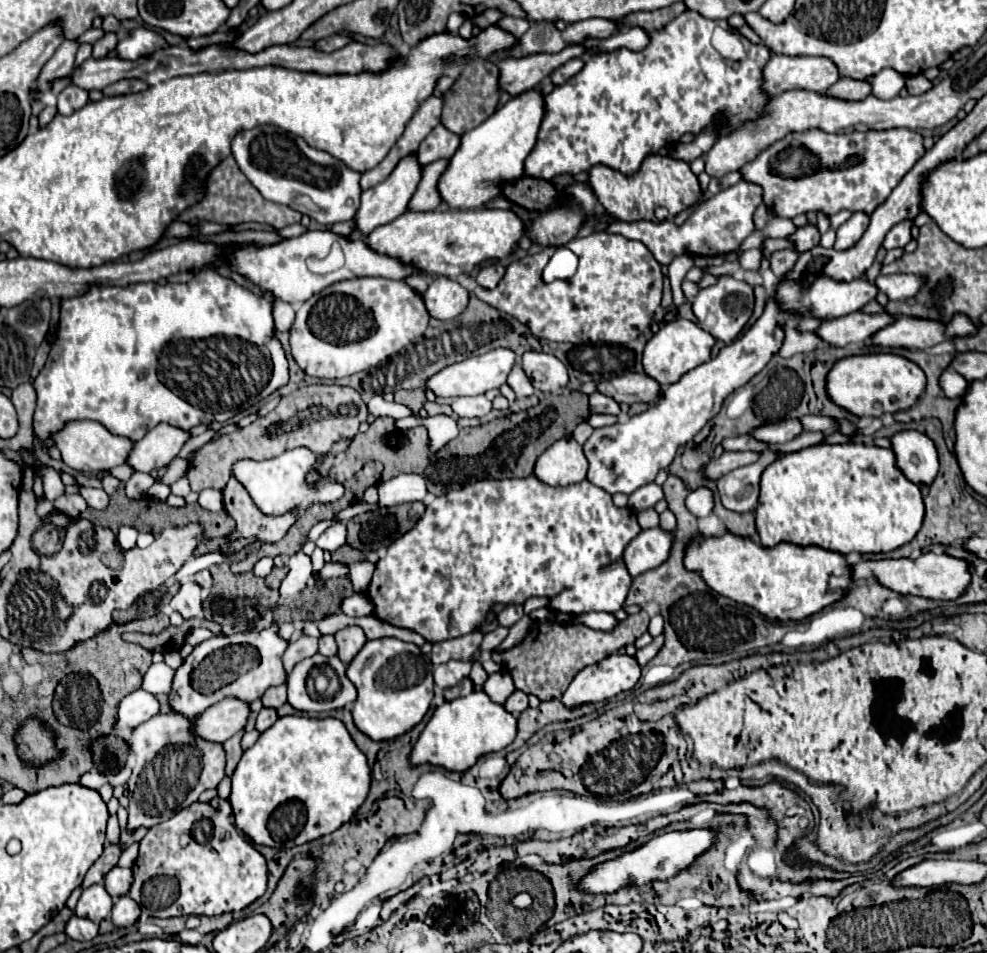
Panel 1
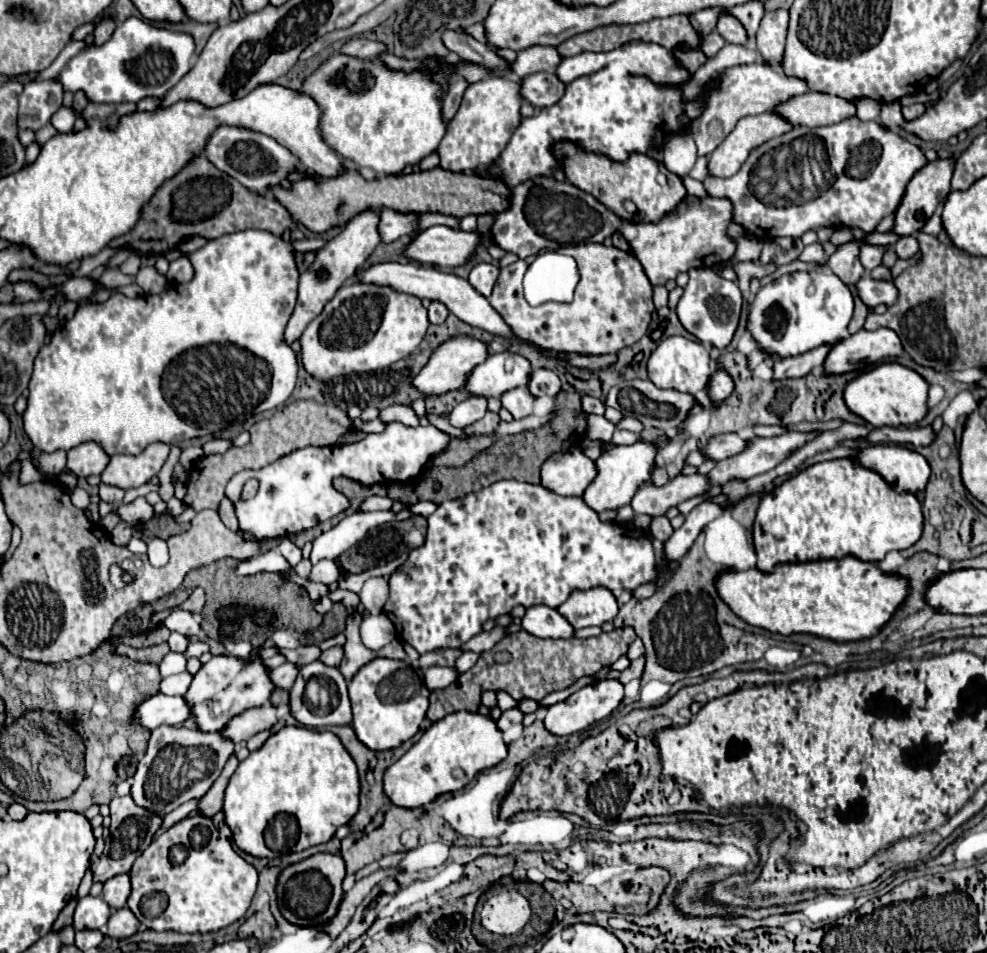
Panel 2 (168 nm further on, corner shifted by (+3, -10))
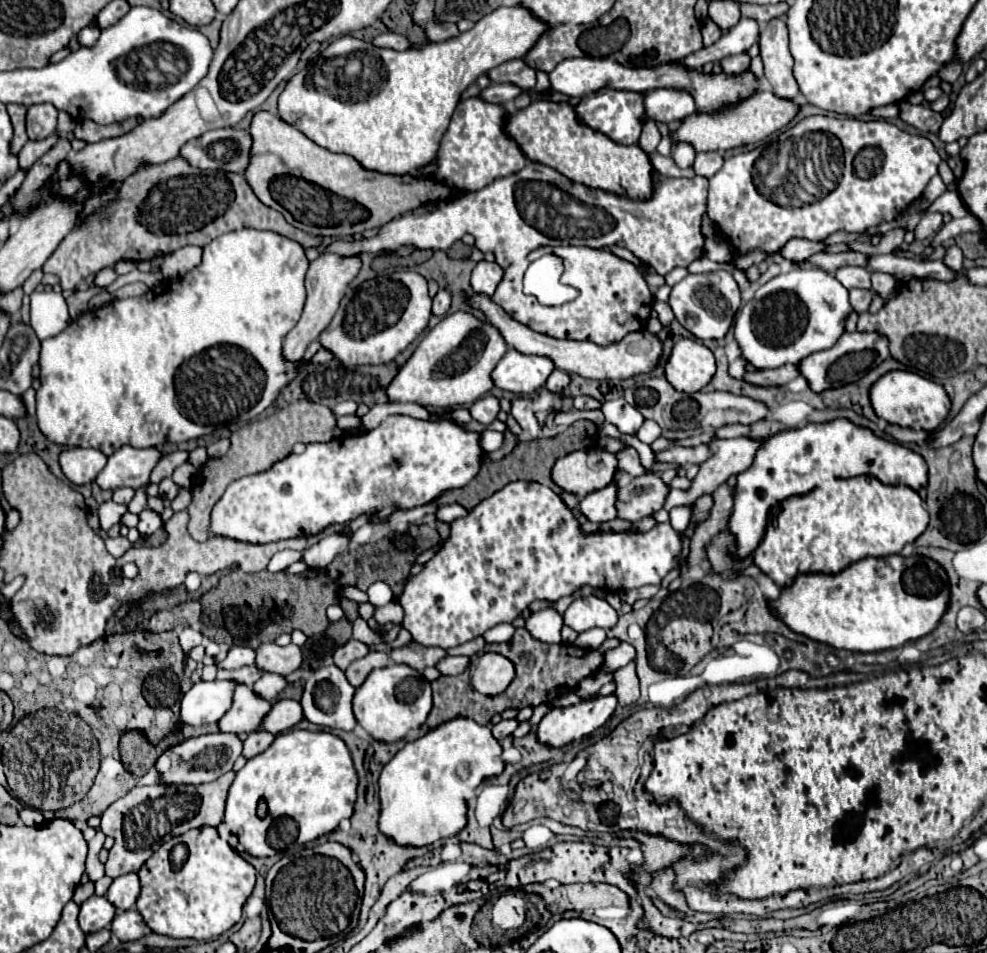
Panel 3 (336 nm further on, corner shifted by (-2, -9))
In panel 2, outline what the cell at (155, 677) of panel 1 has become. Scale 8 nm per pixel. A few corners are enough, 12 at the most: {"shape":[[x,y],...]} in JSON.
{"shape":[[182,672],[168,676],[160,692],[168,696],[184,694],[194,674]]}

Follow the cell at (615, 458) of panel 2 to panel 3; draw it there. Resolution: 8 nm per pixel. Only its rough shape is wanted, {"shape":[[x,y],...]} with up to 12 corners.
{"shape":[[623,471],[581,501],[581,513],[593,523],[617,517],[617,493]]}

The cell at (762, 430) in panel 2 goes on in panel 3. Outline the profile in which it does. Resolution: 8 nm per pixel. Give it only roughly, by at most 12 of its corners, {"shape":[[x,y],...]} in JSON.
{"shape":[[725,425],[717,431],[719,437],[743,437],[751,433],[749,425]]}

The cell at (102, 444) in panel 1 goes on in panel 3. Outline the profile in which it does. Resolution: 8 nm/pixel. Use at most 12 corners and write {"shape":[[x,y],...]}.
{"shape":[[67,449],[61,469],[75,485],[91,483],[107,465],[99,449]]}

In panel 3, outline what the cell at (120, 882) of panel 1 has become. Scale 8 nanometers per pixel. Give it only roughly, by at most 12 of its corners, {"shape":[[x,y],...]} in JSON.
{"shape":[[135,873],[113,879],[107,899],[117,909],[131,909],[139,897]]}

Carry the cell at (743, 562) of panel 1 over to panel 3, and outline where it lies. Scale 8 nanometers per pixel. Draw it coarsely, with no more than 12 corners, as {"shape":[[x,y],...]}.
{"shape":[[923,557],[801,573],[769,611],[835,649],[931,633],[947,575]]}

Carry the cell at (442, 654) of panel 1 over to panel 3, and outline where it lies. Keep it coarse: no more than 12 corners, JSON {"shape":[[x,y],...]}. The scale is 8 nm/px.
{"shape":[[411,641],[393,649],[395,663],[405,663],[417,671],[435,667],[447,651],[423,647]]}

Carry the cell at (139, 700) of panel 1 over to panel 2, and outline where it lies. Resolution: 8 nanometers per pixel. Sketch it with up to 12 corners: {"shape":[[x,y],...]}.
{"shape":[[152,696],[136,710],[148,730],[192,718],[184,696]]}

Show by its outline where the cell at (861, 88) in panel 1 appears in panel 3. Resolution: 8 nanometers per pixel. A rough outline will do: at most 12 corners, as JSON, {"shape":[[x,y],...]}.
{"shape":[[769,89],[681,121],[673,143],[733,149],[783,129],[795,101]]}

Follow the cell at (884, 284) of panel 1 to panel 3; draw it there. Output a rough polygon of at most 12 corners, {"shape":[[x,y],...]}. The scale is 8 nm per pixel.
{"shape":[[851,289],[849,301],[857,313],[869,309],[873,289]]}

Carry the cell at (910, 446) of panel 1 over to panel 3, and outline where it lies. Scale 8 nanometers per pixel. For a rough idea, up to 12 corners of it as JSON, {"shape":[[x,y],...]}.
{"shape":[[847,419],[767,437],[737,475],[729,531],[757,549],[769,509],[827,473],[915,491],[925,459]]}

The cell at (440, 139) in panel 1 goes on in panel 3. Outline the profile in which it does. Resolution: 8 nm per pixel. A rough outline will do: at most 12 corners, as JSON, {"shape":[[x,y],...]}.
{"shape":[[459,101],[435,177],[477,191],[521,171],[509,113]]}

